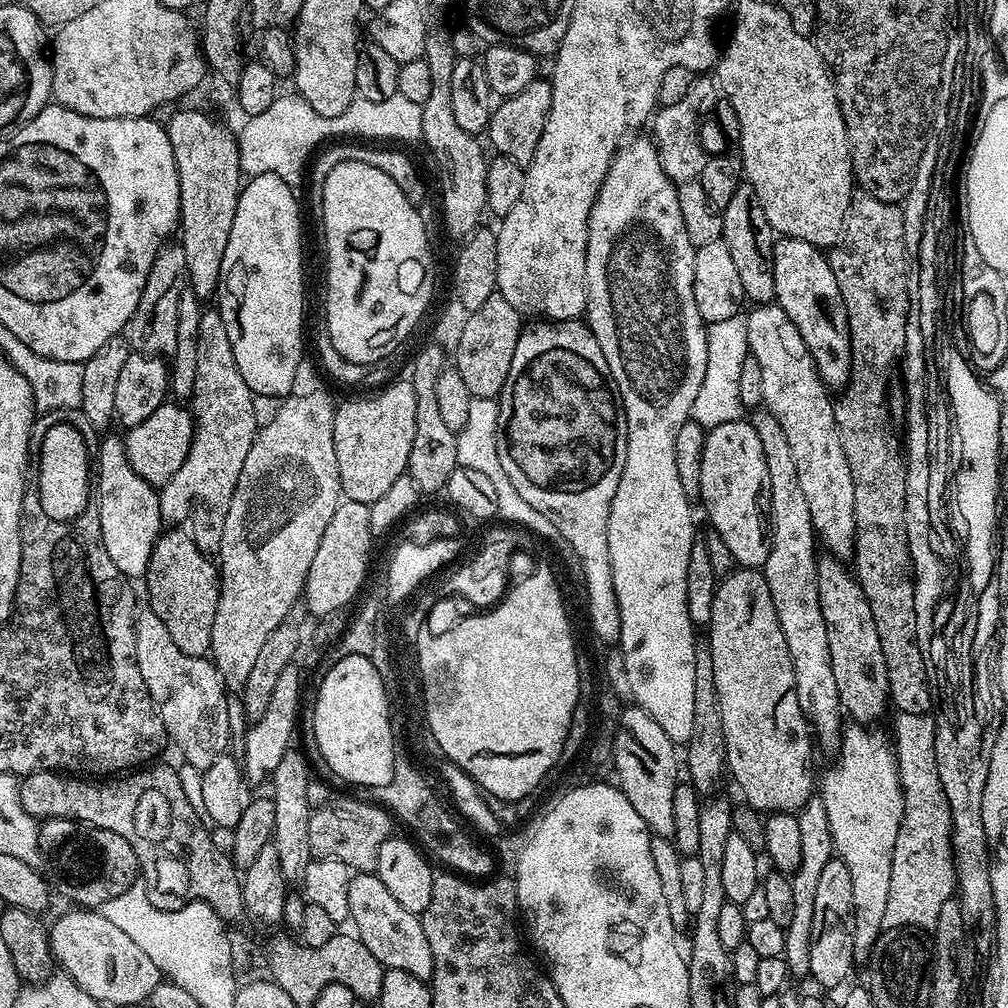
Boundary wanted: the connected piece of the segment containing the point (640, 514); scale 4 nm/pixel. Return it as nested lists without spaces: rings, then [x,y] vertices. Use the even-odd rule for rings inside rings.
[[[647,135],[637,140],[629,139],[617,152],[612,160],[610,170],[600,187],[598,198],[590,210],[588,219],[588,245],[586,246],[586,286],[588,287],[588,307],[586,323],[591,328],[598,346],[602,346],[602,354],[606,354],[606,366],[610,366],[610,374],[620,393],[620,402],[624,406],[624,417],[628,427],[626,442],[626,466],[622,470],[622,478],[618,478],[618,490],[614,490],[614,502],[610,502],[610,518],[608,519],[608,545],[610,546],[610,566],[614,594],[618,598],[620,611],[620,638],[618,651],[626,666],[626,674],[630,678],[632,700],[666,730],[666,734],[677,746],[687,745],[690,734],[694,731],[694,658],[698,637],[694,633],[694,625],[687,612],[686,570],[690,563],[692,536],[693,505],[682,494],[682,481],[678,479],[678,466],[674,466],[674,438],[678,438],[678,430],[690,419],[694,397],[702,387],[702,377],[706,375],[706,334],[708,333],[702,314],[698,314],[698,302],[694,302],[694,258],[697,245],[690,242],[690,234],[686,234],[686,222],[682,222],[682,214],[678,210],[676,184],[662,170],[660,155],[656,149],[656,141]]]

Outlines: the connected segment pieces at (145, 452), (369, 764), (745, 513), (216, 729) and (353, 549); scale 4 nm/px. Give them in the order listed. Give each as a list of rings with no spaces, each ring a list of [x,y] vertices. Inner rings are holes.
[[[165,402],[146,418],[146,422],[138,422],[138,426],[127,429],[124,436],[126,458],[130,466],[134,466],[134,474],[142,474],[146,482],[159,490],[164,487],[174,474],[178,474],[182,462],[186,462],[186,454],[190,454],[192,436],[196,433],[196,421],[187,407],[179,408],[176,402]]]
[[[350,656],[334,662],[316,689],[312,720],[326,766],[334,770],[338,781],[375,790],[392,780],[395,750],[389,703],[382,678],[370,658]]]
[[[741,418],[734,422],[722,422],[722,426],[714,426],[707,429],[704,437],[704,449],[702,450],[702,482],[700,483],[699,503],[704,503],[704,512],[708,515],[711,531],[722,534],[726,547],[729,548],[730,554],[734,554],[737,565],[742,568],[763,569],[766,558],[770,554],[770,521],[768,511],[770,510],[770,470],[766,470],[766,454],[762,450],[762,441],[758,439],[758,434],[754,426],[747,419]]]
[[[148,606],[141,607],[136,613],[136,657],[146,690],[156,703],[156,711],[171,743],[180,747],[183,759],[190,766],[201,770],[210,767],[230,748],[230,696],[216,665],[204,656],[182,654],[182,650],[174,646],[174,638],[170,638],[170,630],[166,630],[162,618],[158,618],[158,614],[154,614]]]
[[[347,498],[341,499],[340,505],[330,517],[330,523],[322,534],[322,542],[318,542],[318,550],[314,554],[314,562],[310,562],[308,577],[304,583],[302,593],[303,603],[308,603],[308,608],[313,612],[313,617],[319,618],[326,614],[345,611],[348,603],[360,592],[364,579],[368,576],[368,559],[372,556],[372,539],[374,533],[370,526],[370,507],[362,502],[354,502]]]

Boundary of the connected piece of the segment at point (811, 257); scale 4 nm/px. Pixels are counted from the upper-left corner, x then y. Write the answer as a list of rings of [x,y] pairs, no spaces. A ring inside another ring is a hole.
[[[798,238],[777,239],[774,243],[774,290],[775,303],[786,310],[790,322],[798,326],[798,334],[802,334],[802,342],[806,342],[810,350],[820,381],[829,389],[843,389],[852,369],[852,339],[838,282],[834,270],[830,270],[827,255]]]

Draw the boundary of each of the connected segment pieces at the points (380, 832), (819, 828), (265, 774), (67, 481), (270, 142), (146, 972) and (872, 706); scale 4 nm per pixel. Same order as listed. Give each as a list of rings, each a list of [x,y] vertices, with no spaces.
[[[332,798],[326,806],[315,809],[310,815],[310,850],[313,857],[346,862],[346,866],[357,873],[375,873],[378,850],[382,850],[384,843],[393,835],[394,820],[379,803],[371,803]]]
[[[818,794],[809,796],[804,807],[800,809],[798,826],[802,833],[802,862],[798,870],[790,876],[794,890],[794,915],[790,917],[790,926],[784,929],[786,946],[783,958],[793,977],[807,977],[810,973],[810,926],[814,926],[814,897],[818,891],[818,881],[826,862],[834,859],[830,822],[826,822],[826,806]]]
[[[295,663],[288,664],[286,670],[278,674],[278,683],[274,685],[270,702],[266,705],[266,714],[251,721],[248,731],[244,733],[242,767],[249,785],[256,786],[259,780],[267,781],[278,766],[278,762],[282,762],[282,754],[286,754],[293,747],[292,735],[294,737],[297,735],[298,721],[301,719],[302,682],[296,667]]]
[[[66,420],[48,427],[40,441],[40,466],[36,491],[42,502],[42,510],[54,521],[72,521],[84,513],[92,498],[92,474],[90,452],[83,434]]]
[[[298,94],[291,95],[277,95],[276,101],[267,110],[262,110],[262,114],[254,114],[243,121],[245,123],[244,129],[239,129],[238,143],[240,145],[240,170],[245,177],[251,178],[258,174],[278,174],[278,178],[282,178],[287,184],[299,185],[298,182],[303,176],[305,179],[306,165],[309,163],[310,157],[325,143],[323,140],[327,136],[336,136],[332,138],[368,138],[364,136],[373,136],[376,139],[373,141],[376,142],[419,141],[422,137],[421,104],[410,102],[410,98],[402,98],[398,94],[385,100],[357,98],[353,100],[347,110],[338,114],[338,118],[322,118],[322,114],[318,114],[318,110],[314,110],[314,106],[310,106],[310,102],[306,102]]]
[[[72,910],[65,916],[60,916],[50,928],[50,939],[52,942],[52,955],[55,963],[60,964],[63,971],[86,994],[90,994],[101,1005],[104,1004],[141,1004],[147,1001],[149,994],[162,982],[162,974],[154,962],[150,962],[149,956],[138,947],[123,930],[118,930],[110,918],[106,918],[100,910]]]
[[[827,554],[821,555],[816,562],[818,570],[818,606],[822,606],[822,622],[826,622],[826,642],[830,642],[830,666],[834,670],[834,682],[838,686],[838,698],[840,699],[841,709],[845,713],[852,715],[851,719],[855,723],[865,726],[875,725],[876,720],[884,716],[884,711],[889,711],[890,701],[888,698],[888,675],[886,674],[886,658],[882,658],[882,642],[878,642],[878,626],[874,626],[874,614],[870,614],[870,602],[866,602],[866,594],[862,590],[860,581],[856,579],[853,569],[843,560],[836,559],[835,556]]]

